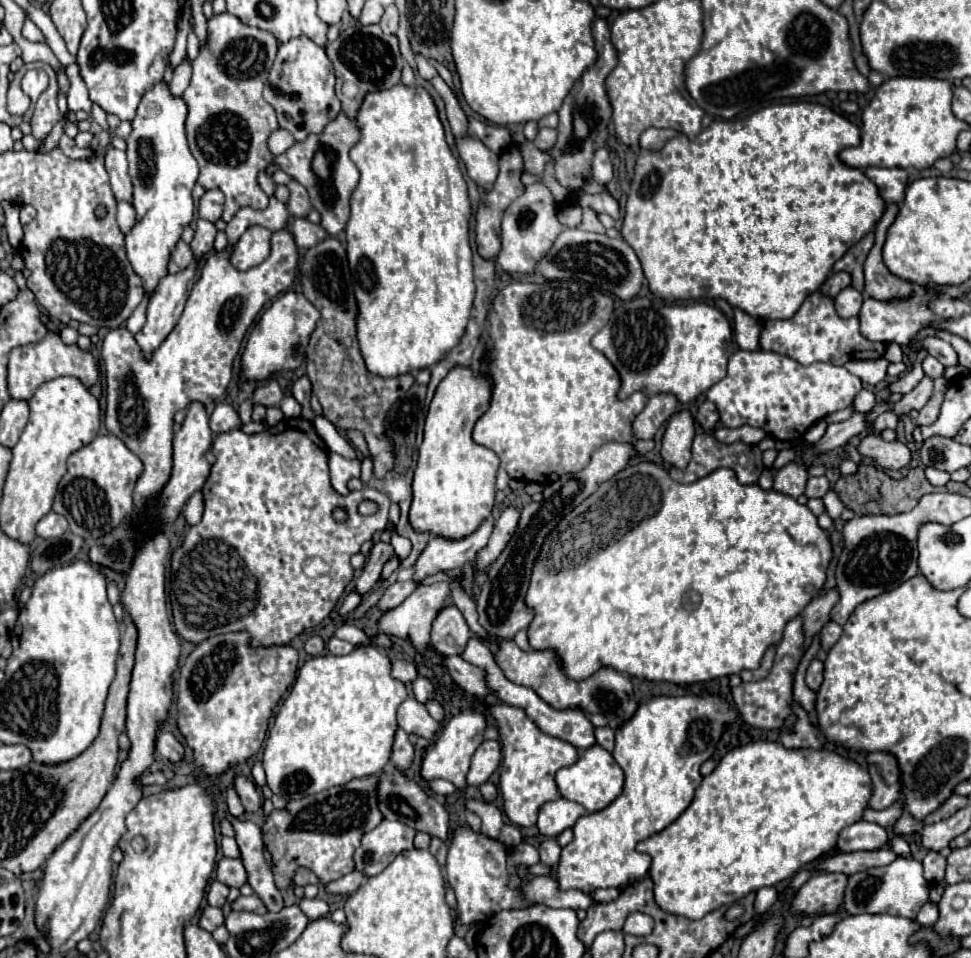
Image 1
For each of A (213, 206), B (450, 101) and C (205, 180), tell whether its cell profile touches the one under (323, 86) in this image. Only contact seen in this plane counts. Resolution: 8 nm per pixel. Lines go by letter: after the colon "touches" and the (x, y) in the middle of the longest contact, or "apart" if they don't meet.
A: apart
B: apart
C: touches (264, 86)

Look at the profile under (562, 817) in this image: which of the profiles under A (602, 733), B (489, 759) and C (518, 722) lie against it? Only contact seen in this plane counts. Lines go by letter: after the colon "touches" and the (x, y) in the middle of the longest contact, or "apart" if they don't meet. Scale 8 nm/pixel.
A: apart
B: apart
C: touches (541, 807)

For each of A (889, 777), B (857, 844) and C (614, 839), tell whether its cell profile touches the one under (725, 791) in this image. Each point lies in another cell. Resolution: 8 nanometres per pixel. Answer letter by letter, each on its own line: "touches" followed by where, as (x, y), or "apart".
A: touches (872, 783)
B: touches (843, 829)
C: touches (664, 828)

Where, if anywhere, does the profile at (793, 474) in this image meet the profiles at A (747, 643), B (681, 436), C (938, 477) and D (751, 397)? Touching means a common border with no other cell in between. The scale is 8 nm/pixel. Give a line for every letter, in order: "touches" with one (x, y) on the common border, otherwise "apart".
A: touches (784, 493)
B: apart
C: apart
D: apart

